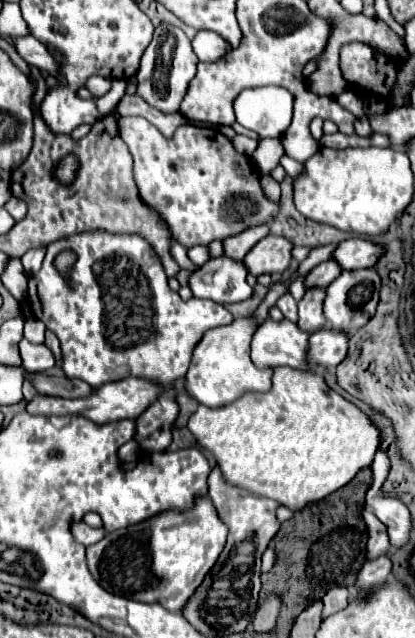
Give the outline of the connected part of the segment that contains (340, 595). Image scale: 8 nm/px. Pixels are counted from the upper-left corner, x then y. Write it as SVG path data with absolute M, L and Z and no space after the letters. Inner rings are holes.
M335 587L335 589L329 589L323 597L323 617L329 617L341 609L347 607L347 597L349 597L349 589L347 587Z

